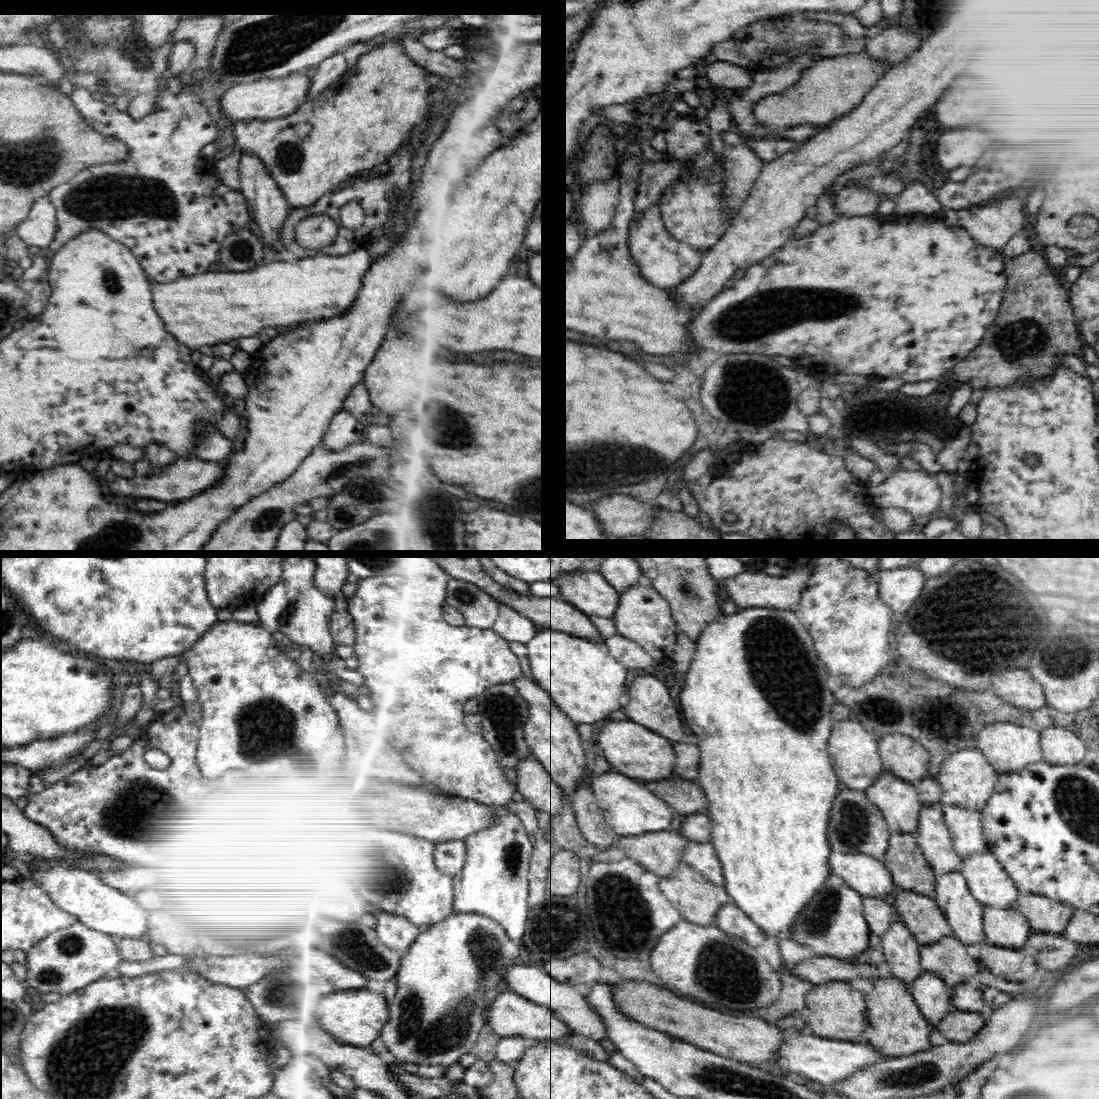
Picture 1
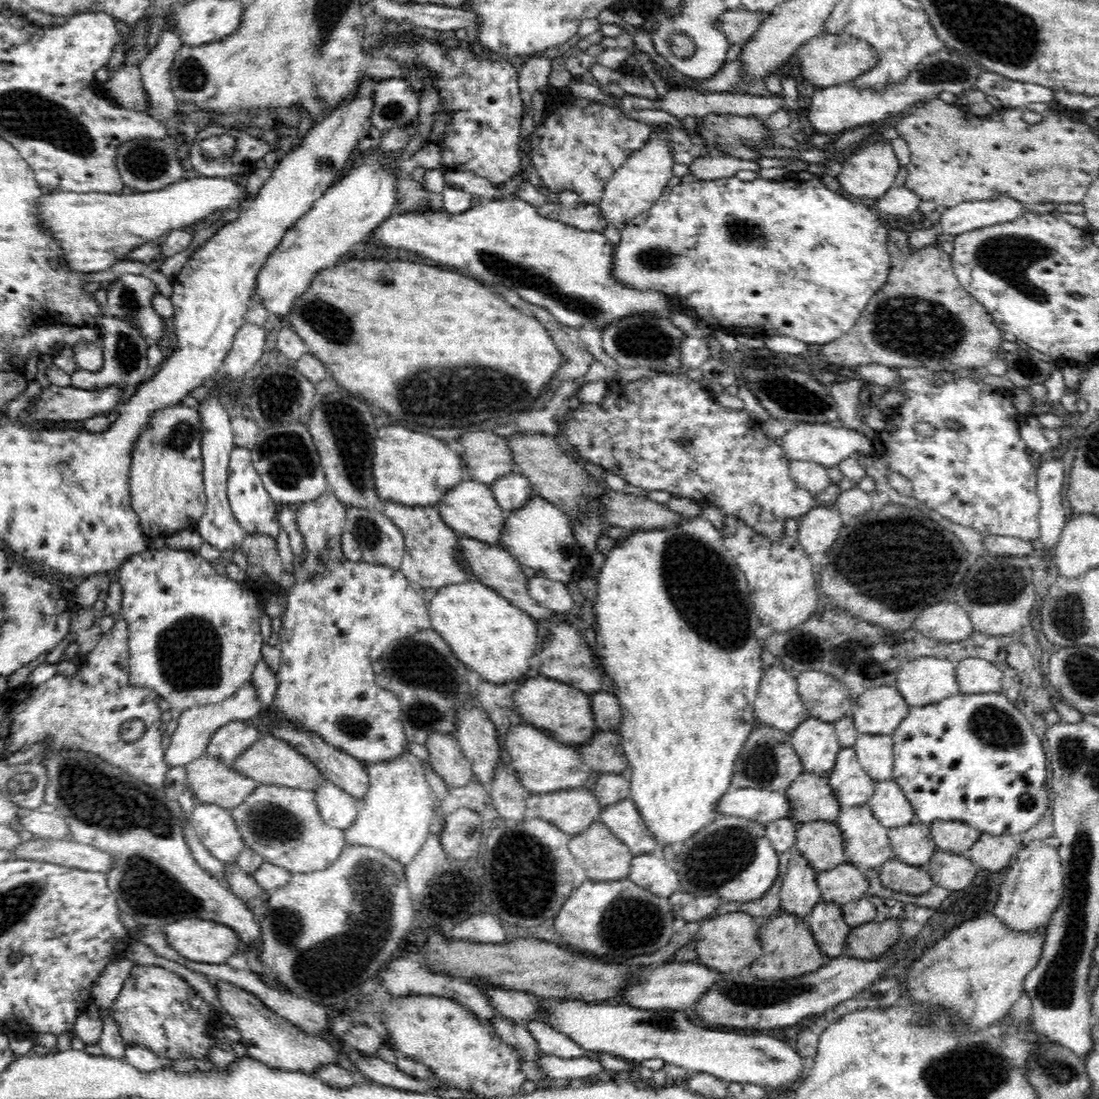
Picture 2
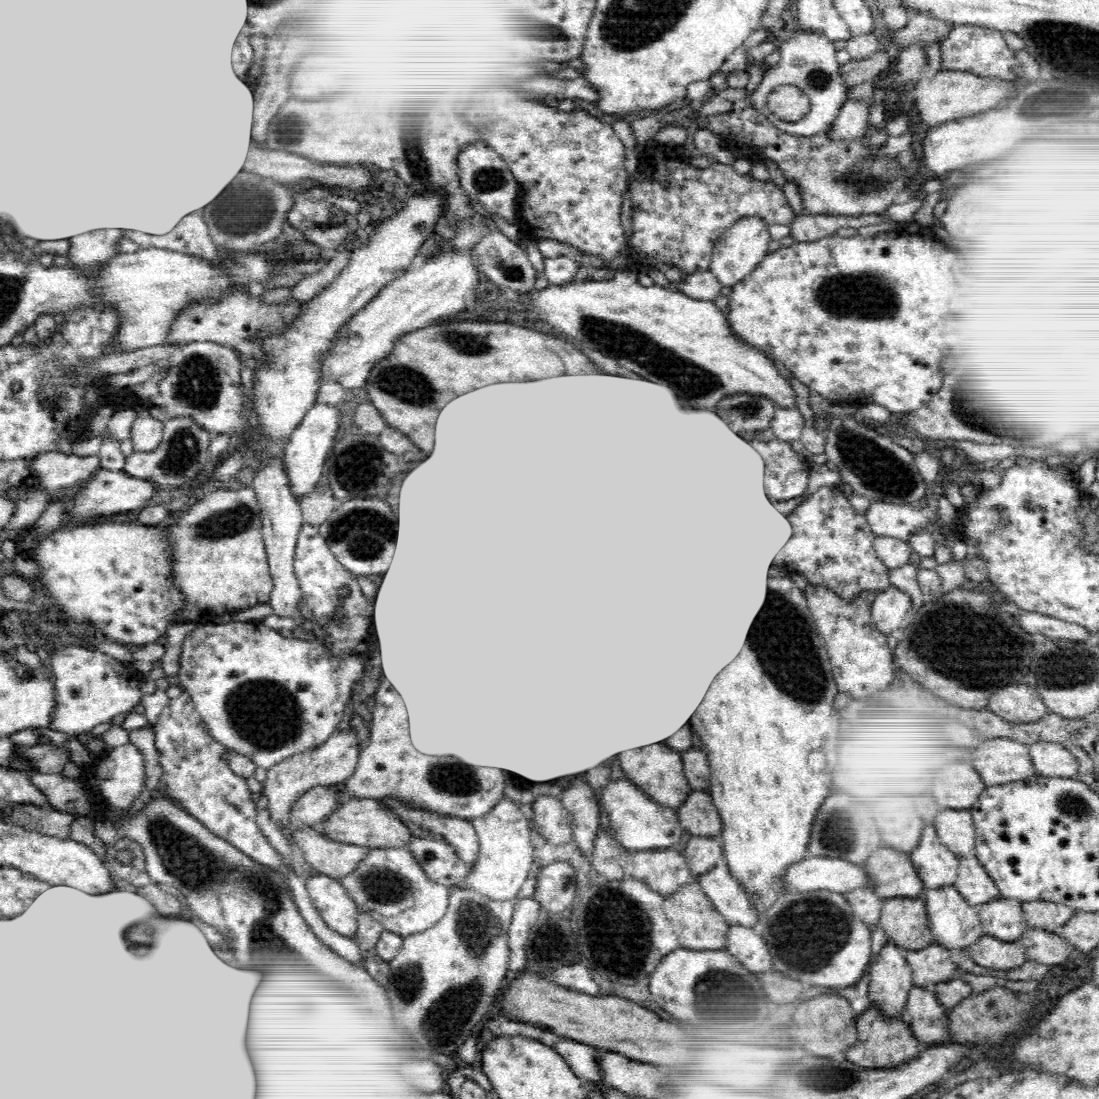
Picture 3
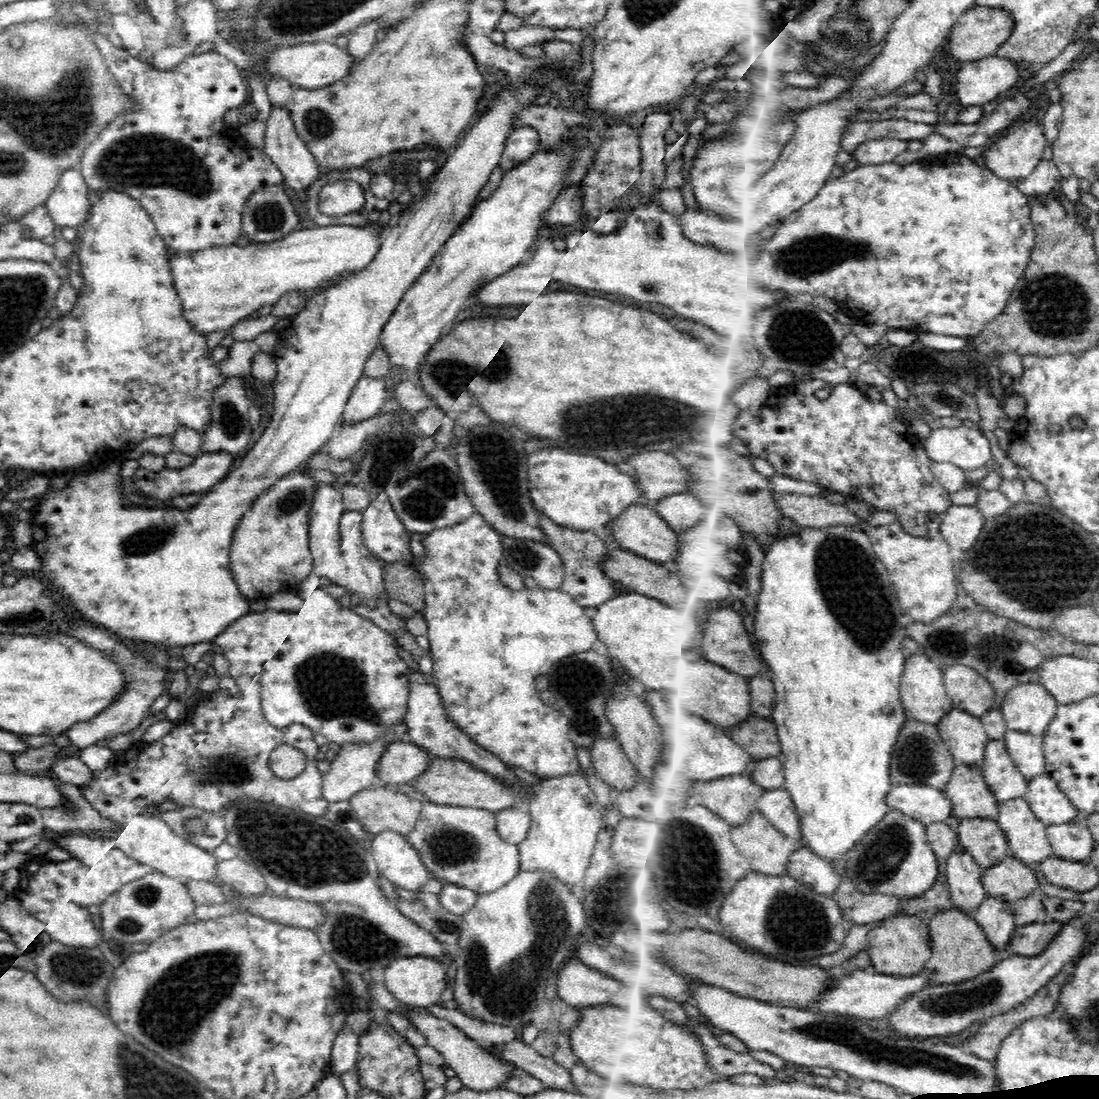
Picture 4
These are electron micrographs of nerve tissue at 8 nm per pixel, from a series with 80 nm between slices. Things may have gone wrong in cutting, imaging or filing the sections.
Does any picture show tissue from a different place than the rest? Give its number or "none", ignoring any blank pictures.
none

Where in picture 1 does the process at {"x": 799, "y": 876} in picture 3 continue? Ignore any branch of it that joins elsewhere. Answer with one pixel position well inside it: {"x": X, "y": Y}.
{"x": 870, "y": 876}

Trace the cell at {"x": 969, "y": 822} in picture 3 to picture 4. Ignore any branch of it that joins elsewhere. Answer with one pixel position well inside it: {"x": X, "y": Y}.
{"x": 1027, "y": 750}

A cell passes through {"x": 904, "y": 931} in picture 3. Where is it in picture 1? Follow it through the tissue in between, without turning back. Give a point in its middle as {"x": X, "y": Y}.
{"x": 922, "y": 915}

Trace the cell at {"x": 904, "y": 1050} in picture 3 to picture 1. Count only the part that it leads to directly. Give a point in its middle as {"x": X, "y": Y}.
{"x": 897, "y": 1027}

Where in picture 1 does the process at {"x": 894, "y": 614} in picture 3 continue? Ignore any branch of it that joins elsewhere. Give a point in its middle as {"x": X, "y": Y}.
{"x": 901, "y": 588}

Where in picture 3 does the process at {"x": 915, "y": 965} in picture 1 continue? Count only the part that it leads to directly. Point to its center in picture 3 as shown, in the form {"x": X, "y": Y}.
{"x": 890, "y": 980}

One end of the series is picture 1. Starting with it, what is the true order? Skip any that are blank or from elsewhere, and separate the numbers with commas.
1, 4, 2, 3

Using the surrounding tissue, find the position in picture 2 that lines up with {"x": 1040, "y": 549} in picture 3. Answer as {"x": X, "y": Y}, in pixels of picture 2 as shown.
{"x": 970, "y": 467}

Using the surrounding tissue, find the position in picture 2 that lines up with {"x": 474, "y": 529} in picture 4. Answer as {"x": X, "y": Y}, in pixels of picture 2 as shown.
{"x": 328, "y": 499}

